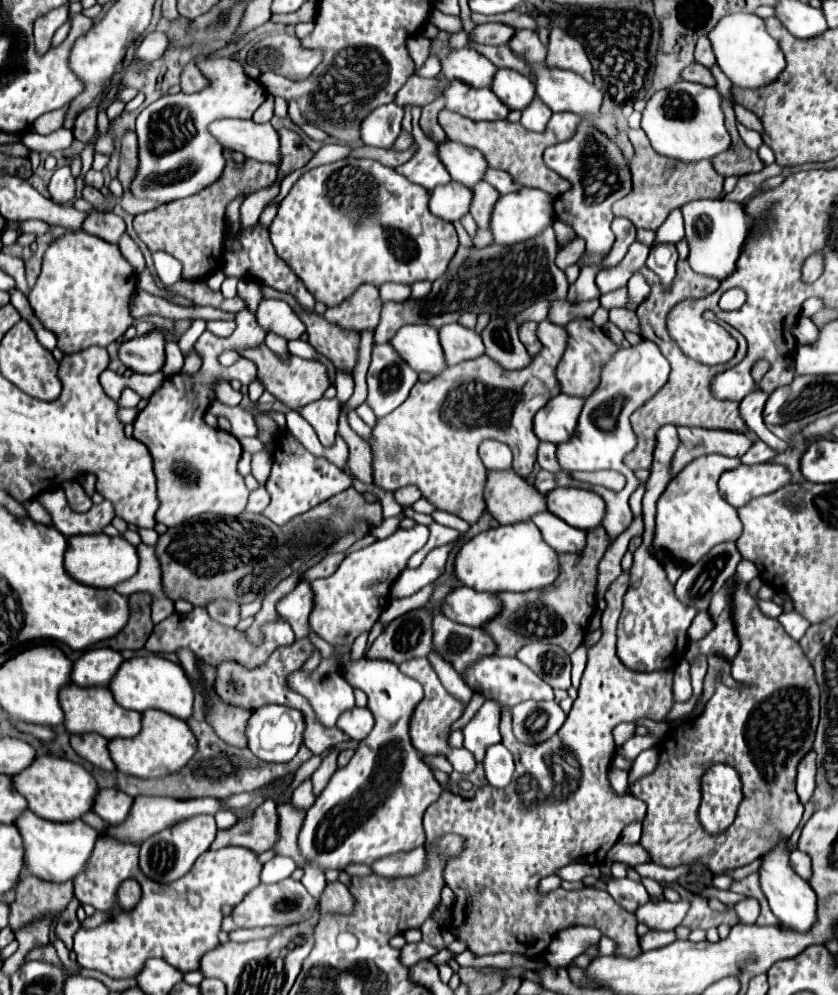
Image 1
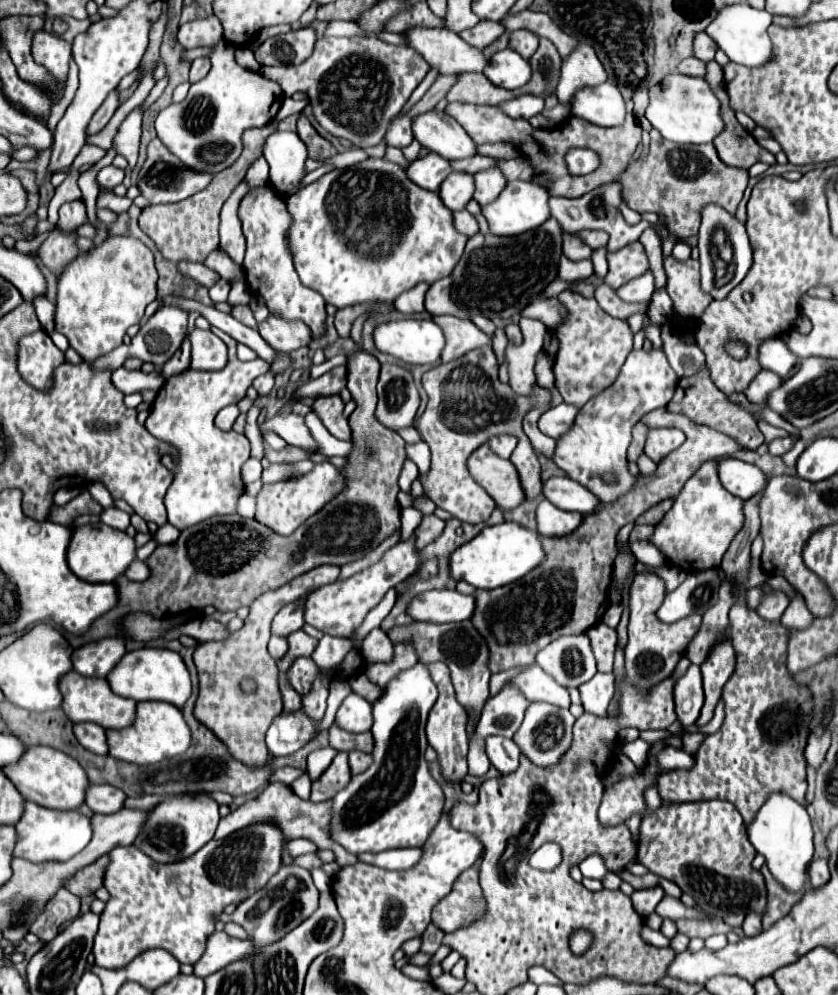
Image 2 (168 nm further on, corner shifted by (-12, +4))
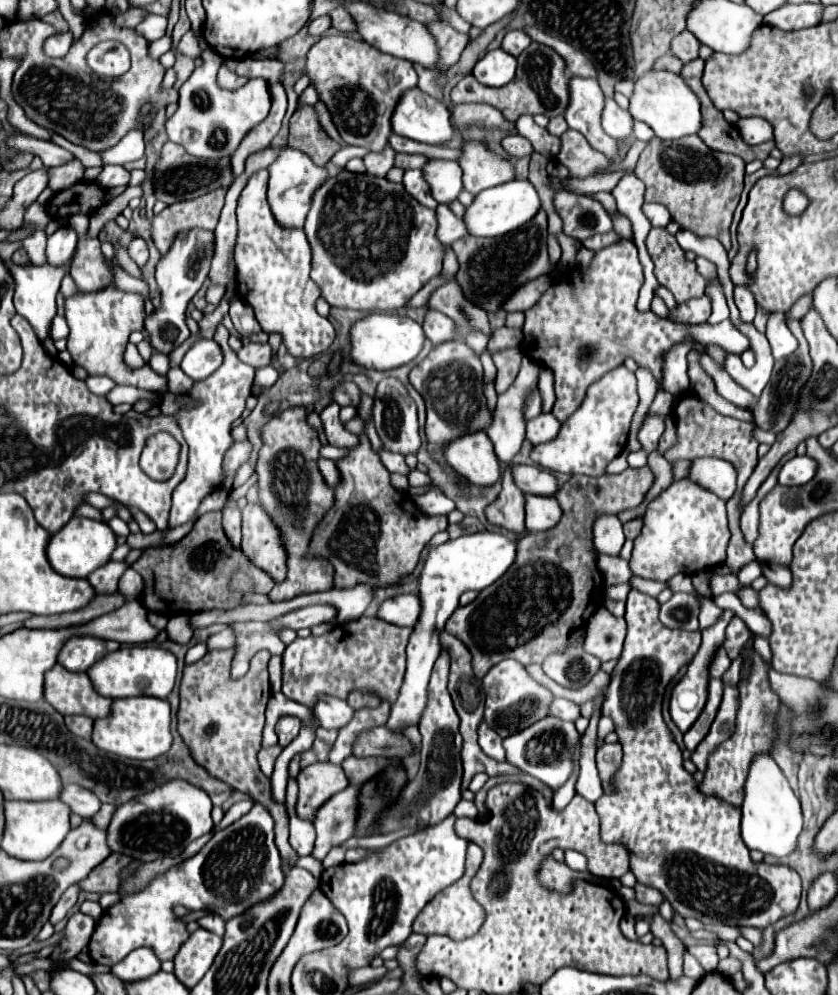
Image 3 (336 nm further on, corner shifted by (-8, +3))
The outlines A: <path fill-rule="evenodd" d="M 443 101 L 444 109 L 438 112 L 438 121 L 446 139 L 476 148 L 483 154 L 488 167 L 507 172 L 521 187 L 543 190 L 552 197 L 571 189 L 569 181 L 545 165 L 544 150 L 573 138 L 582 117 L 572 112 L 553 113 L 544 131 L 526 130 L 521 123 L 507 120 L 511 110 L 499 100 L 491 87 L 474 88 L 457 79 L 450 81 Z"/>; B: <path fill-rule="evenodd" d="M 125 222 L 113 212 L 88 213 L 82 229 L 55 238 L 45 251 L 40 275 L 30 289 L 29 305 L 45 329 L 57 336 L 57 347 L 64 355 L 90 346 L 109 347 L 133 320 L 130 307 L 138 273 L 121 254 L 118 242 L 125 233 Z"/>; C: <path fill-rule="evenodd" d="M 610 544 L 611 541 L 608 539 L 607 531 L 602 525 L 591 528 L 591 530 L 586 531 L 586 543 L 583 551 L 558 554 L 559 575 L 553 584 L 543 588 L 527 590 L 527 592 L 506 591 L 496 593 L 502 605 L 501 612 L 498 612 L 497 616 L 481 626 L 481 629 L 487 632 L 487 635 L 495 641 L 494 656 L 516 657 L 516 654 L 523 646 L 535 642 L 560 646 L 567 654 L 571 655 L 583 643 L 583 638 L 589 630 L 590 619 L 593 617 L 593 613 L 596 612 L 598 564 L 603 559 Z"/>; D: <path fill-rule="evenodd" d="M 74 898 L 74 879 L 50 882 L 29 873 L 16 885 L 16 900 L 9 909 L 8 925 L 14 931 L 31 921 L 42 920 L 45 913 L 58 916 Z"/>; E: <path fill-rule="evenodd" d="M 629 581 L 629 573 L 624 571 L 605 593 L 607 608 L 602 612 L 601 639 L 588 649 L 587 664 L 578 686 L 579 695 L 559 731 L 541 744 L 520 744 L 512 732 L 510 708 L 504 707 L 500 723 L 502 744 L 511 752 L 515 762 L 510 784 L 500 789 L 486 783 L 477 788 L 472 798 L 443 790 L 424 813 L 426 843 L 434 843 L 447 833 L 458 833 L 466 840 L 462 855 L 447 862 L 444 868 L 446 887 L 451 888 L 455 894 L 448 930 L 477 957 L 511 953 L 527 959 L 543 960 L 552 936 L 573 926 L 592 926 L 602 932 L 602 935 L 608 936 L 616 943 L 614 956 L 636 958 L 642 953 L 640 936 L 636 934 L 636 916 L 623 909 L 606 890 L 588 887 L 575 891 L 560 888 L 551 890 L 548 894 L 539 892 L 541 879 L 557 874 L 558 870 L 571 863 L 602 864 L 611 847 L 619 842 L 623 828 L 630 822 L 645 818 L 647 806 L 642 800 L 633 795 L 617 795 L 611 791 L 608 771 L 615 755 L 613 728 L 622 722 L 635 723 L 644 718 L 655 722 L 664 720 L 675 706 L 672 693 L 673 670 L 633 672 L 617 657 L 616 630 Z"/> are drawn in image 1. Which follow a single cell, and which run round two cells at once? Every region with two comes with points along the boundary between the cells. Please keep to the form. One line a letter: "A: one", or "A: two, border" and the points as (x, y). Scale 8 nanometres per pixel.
A: two, border (444, 109), (450, 109), (474, 120), (506, 119)
B: two, border (82, 229), (106, 241), (117, 243)
C: one
D: one
E: one

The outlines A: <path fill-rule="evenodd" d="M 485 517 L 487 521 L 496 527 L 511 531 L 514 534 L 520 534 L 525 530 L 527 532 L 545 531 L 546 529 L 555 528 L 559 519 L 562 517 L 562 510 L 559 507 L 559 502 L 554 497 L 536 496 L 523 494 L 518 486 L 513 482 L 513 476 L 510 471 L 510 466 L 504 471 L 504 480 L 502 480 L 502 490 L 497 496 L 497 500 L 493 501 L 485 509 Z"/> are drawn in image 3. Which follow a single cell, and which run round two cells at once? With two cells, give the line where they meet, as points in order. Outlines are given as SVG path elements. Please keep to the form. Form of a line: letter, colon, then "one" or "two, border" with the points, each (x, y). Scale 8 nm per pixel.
A: two, border (524, 494), (524, 509), (525, 524)

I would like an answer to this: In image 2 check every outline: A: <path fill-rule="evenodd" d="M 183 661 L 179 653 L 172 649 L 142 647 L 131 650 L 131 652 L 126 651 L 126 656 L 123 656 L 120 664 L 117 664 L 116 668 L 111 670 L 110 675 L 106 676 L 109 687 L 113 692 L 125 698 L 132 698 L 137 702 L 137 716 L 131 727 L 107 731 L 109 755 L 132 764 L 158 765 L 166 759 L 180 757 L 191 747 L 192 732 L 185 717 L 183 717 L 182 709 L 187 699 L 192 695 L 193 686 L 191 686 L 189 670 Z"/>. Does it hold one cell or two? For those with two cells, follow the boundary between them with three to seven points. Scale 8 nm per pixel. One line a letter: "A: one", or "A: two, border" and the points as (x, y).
A: two, border (137, 703), (145, 700), (167, 701), (181, 709)

